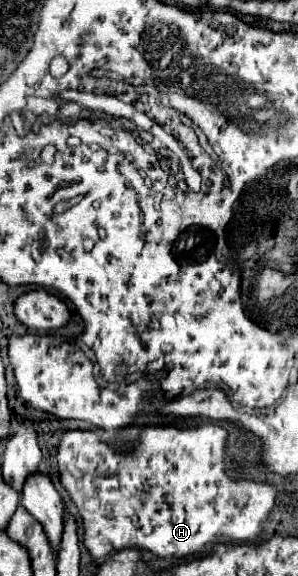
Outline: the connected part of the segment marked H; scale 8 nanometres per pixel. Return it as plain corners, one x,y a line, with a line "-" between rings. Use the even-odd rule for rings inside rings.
199,424
184,429
143,428
141,440
135,444
133,454
122,450
115,452
113,446
101,442
95,432
65,432
59,442
59,474
61,484
71,494
85,524
85,546
95,560
111,558
125,548
149,550
157,556
187,556
205,548
213,536
227,536
233,542
253,542
261,524
267,520
277,492
271,484
257,484
253,480
229,480
225,460
227,432
215,424

